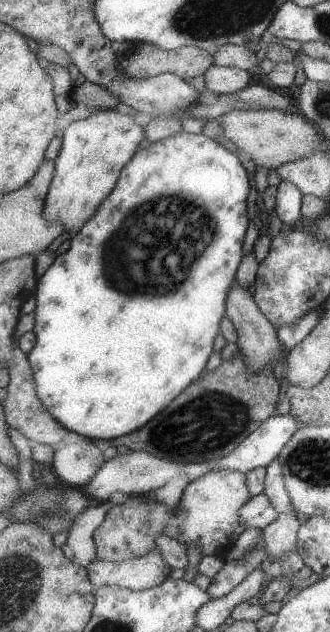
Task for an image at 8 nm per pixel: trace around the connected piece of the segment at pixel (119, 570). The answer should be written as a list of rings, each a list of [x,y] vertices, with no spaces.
[[[156,548],[138,559],[123,562],[95,560],[87,566],[91,582],[98,586],[115,586],[129,590],[153,588],[165,581],[172,571]]]

